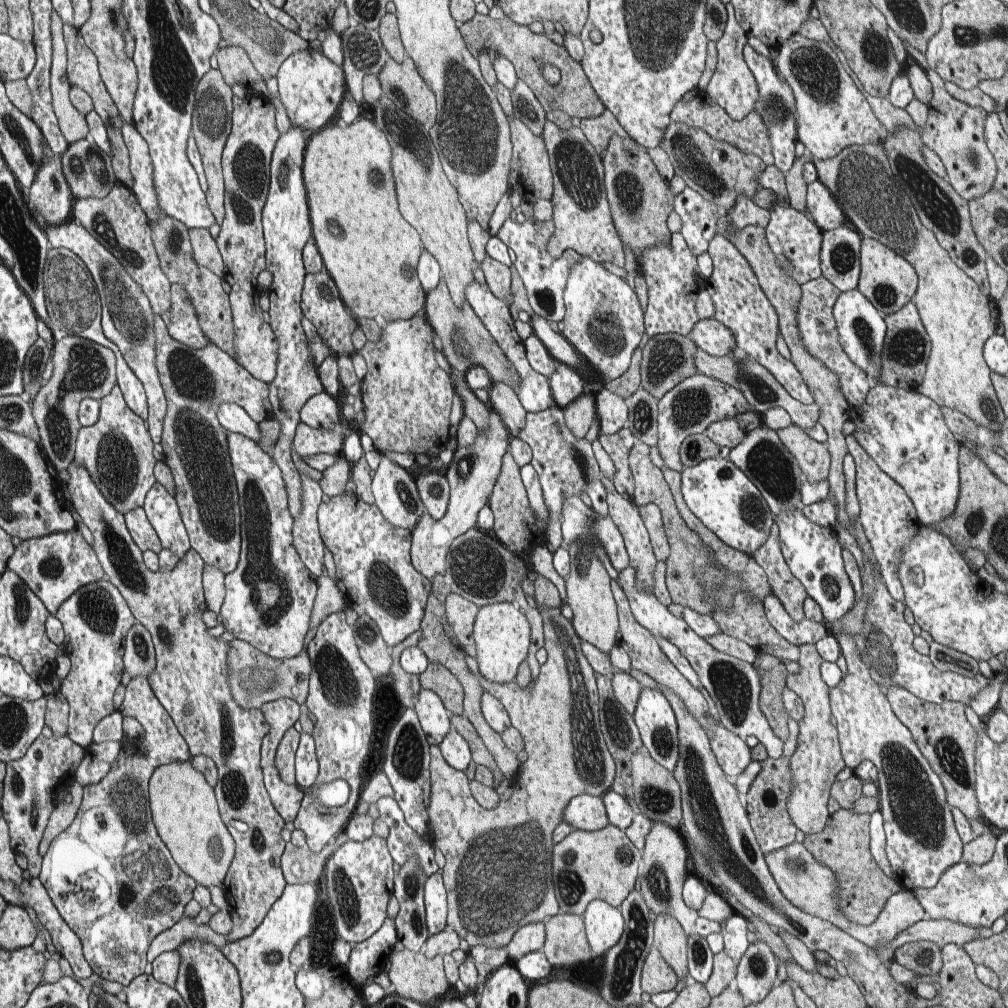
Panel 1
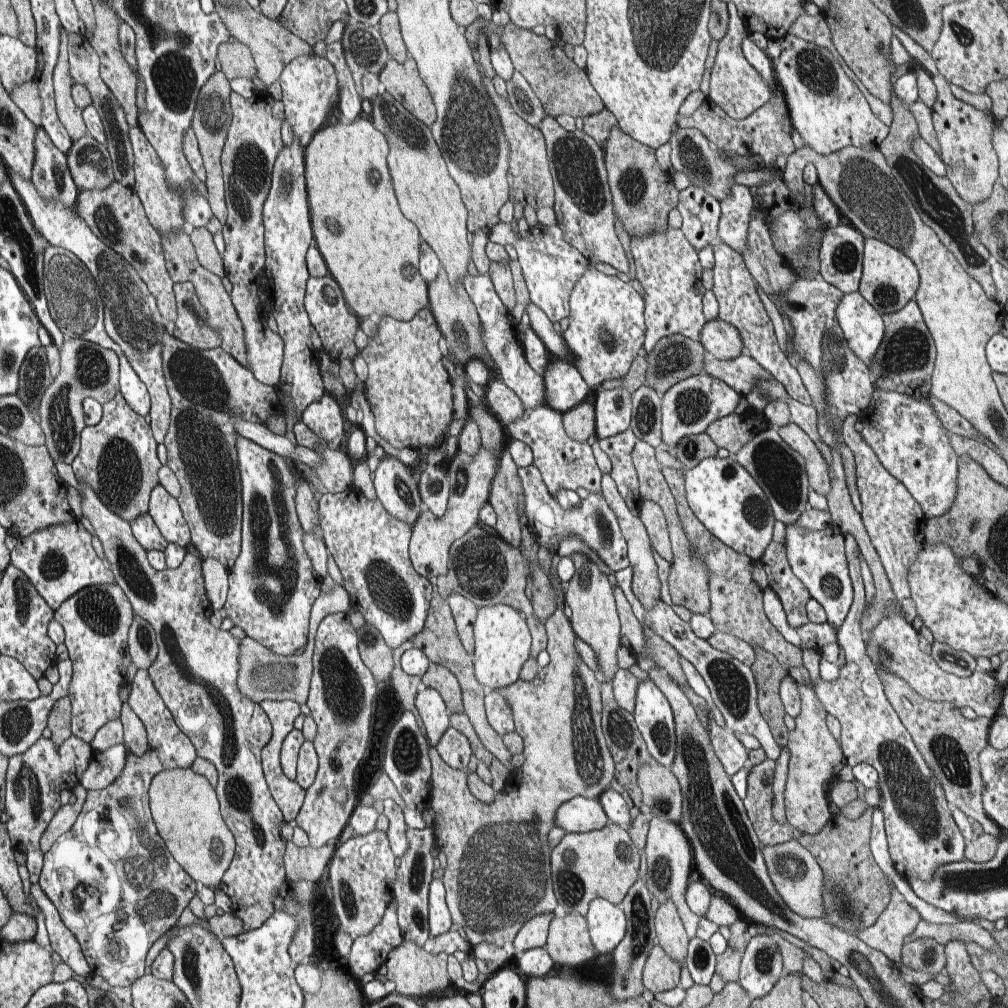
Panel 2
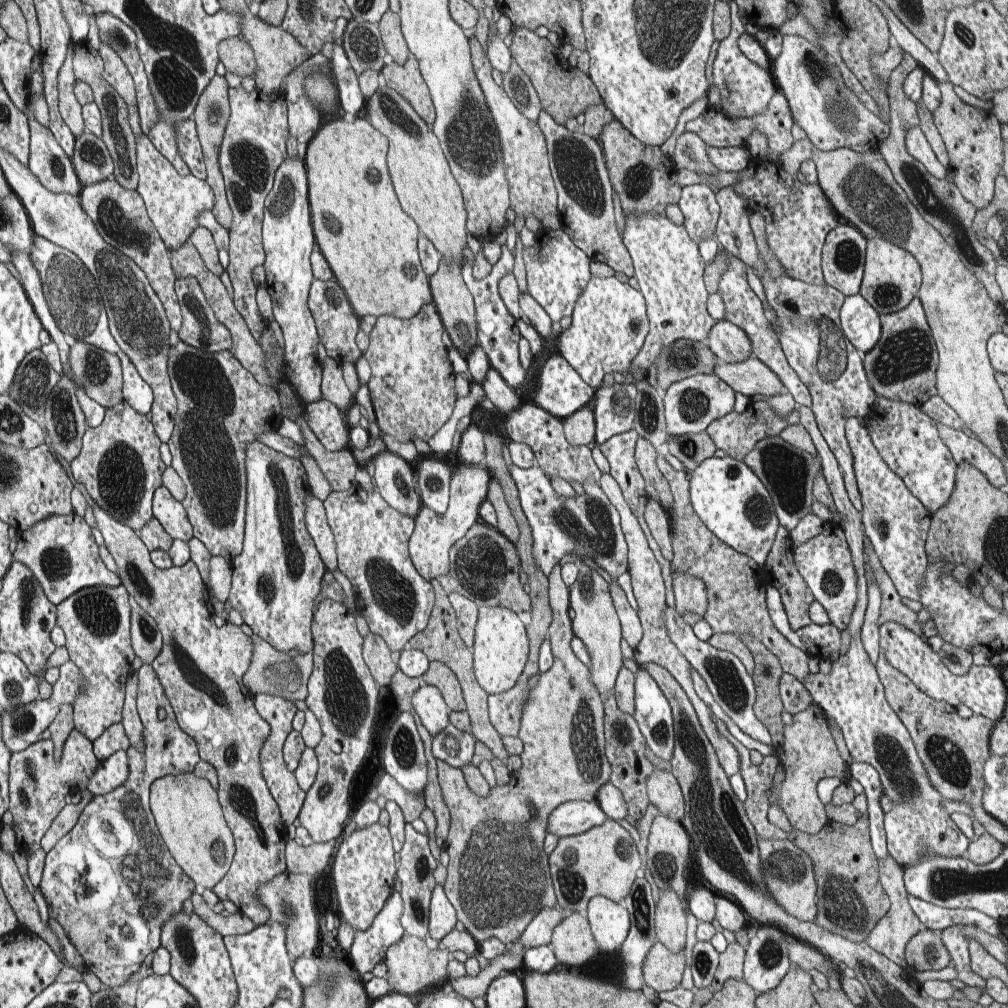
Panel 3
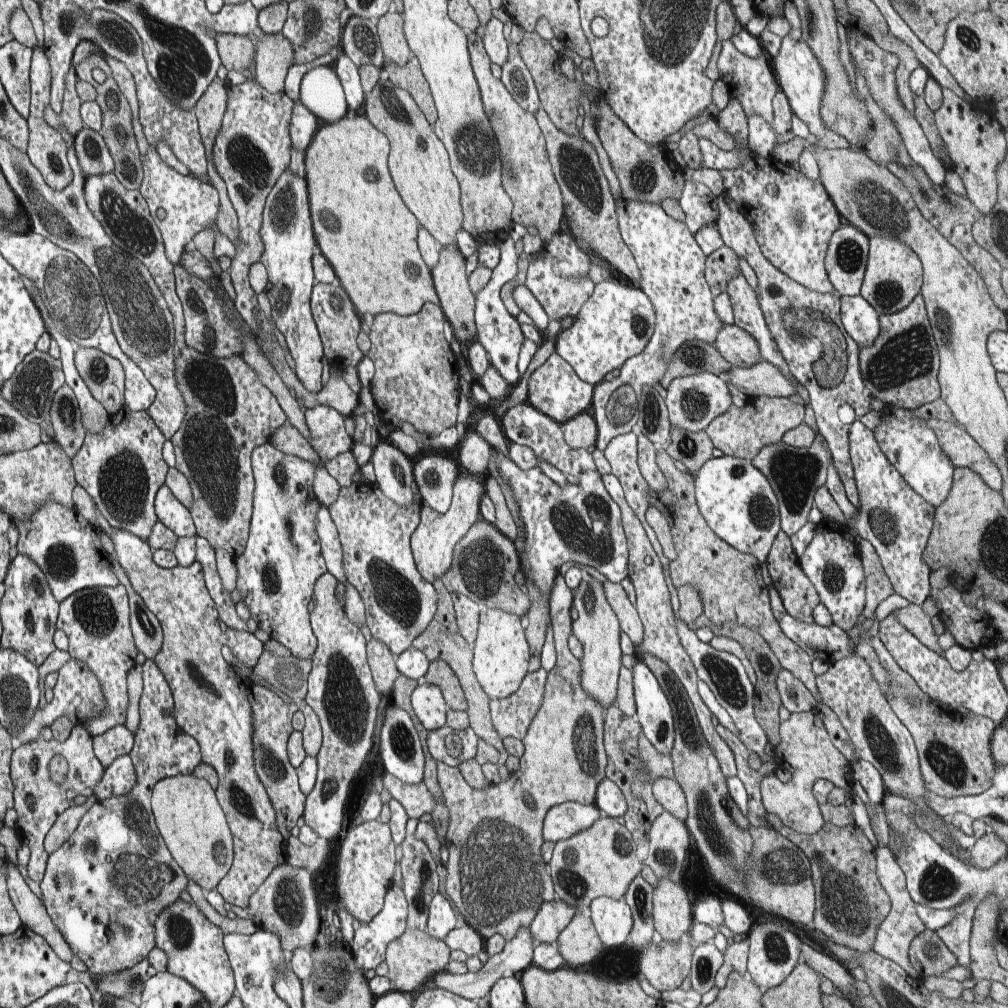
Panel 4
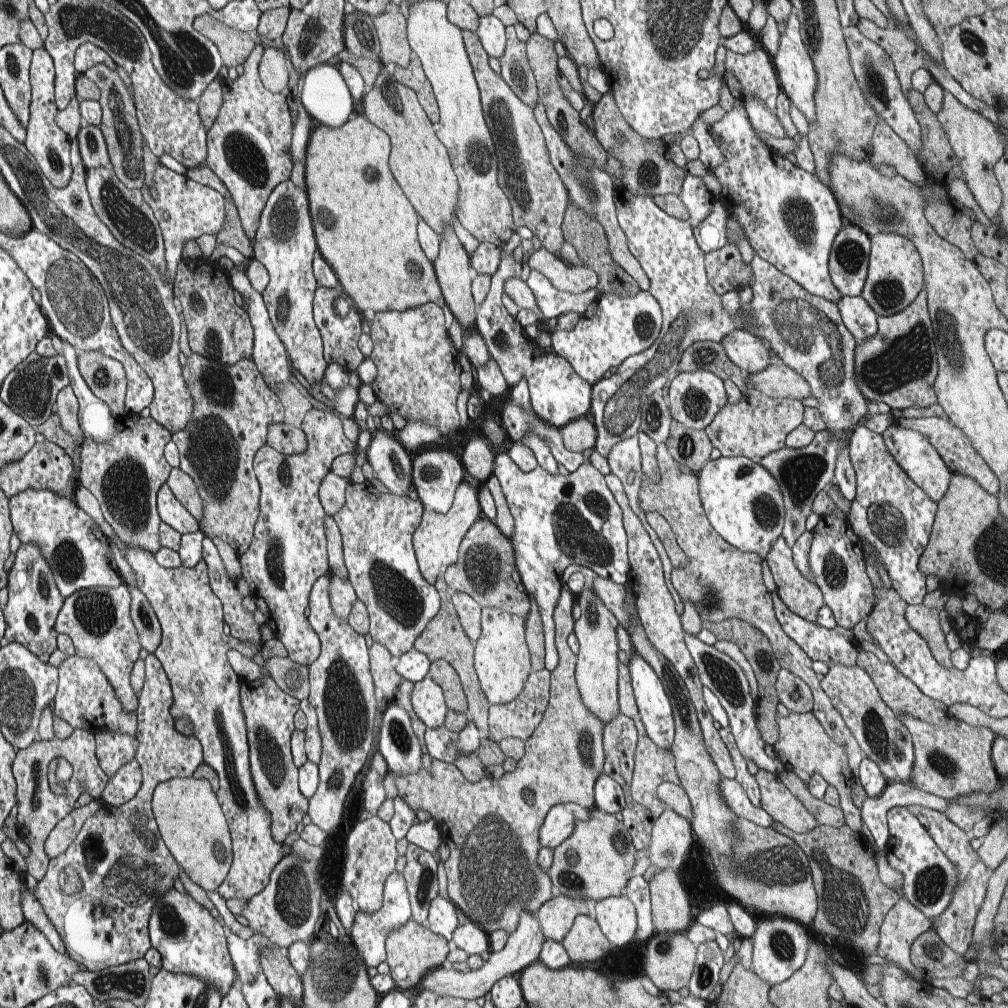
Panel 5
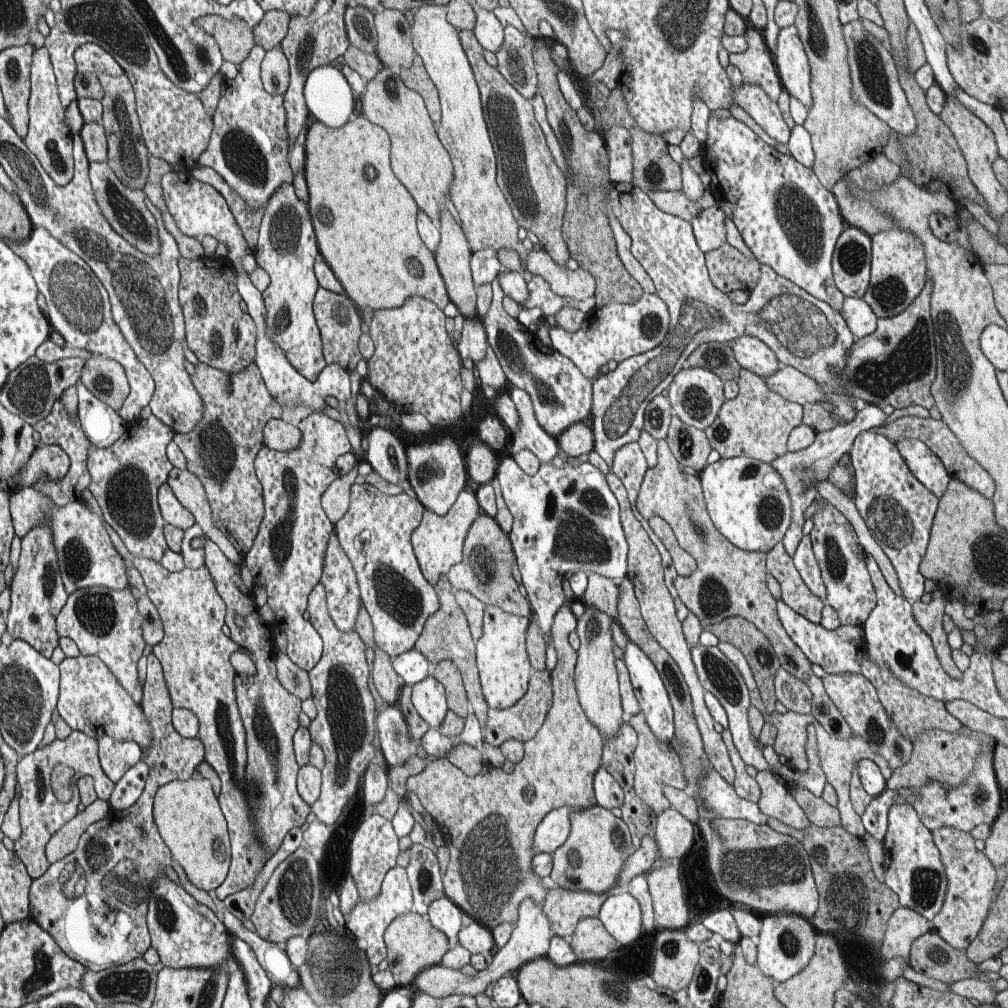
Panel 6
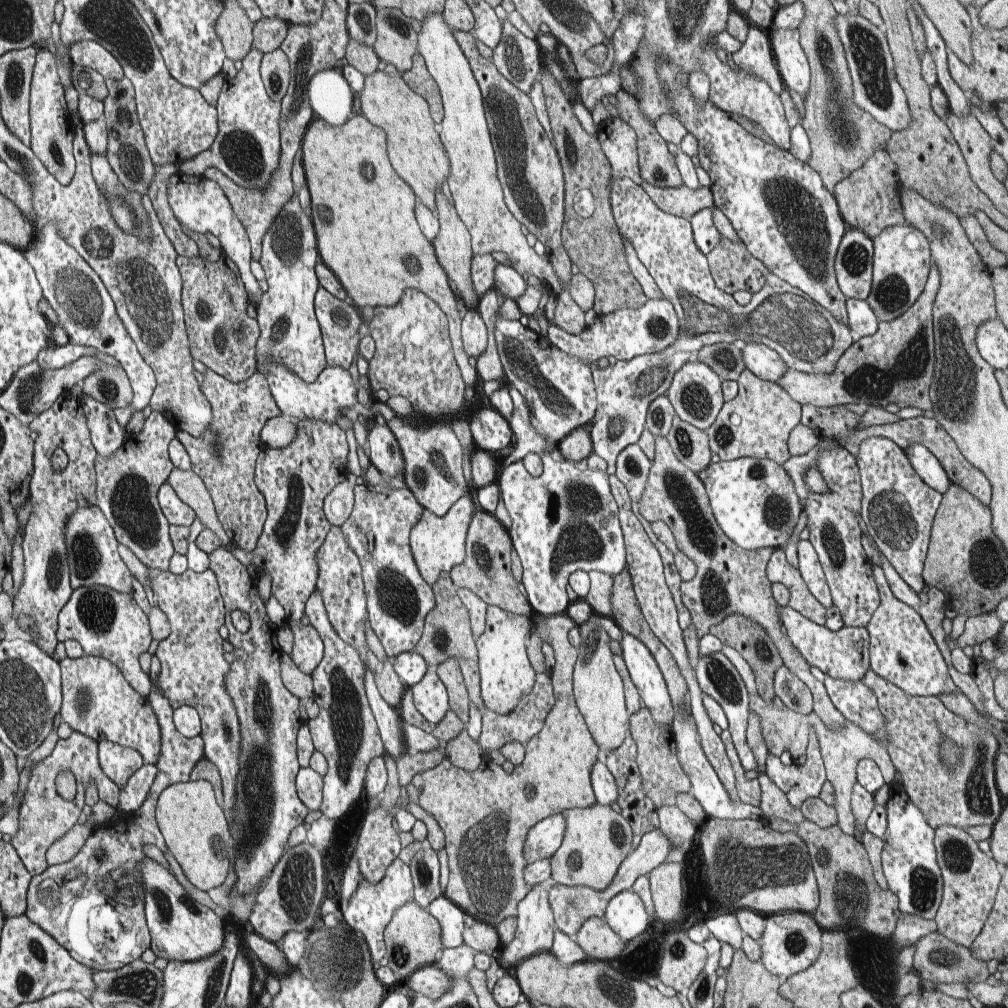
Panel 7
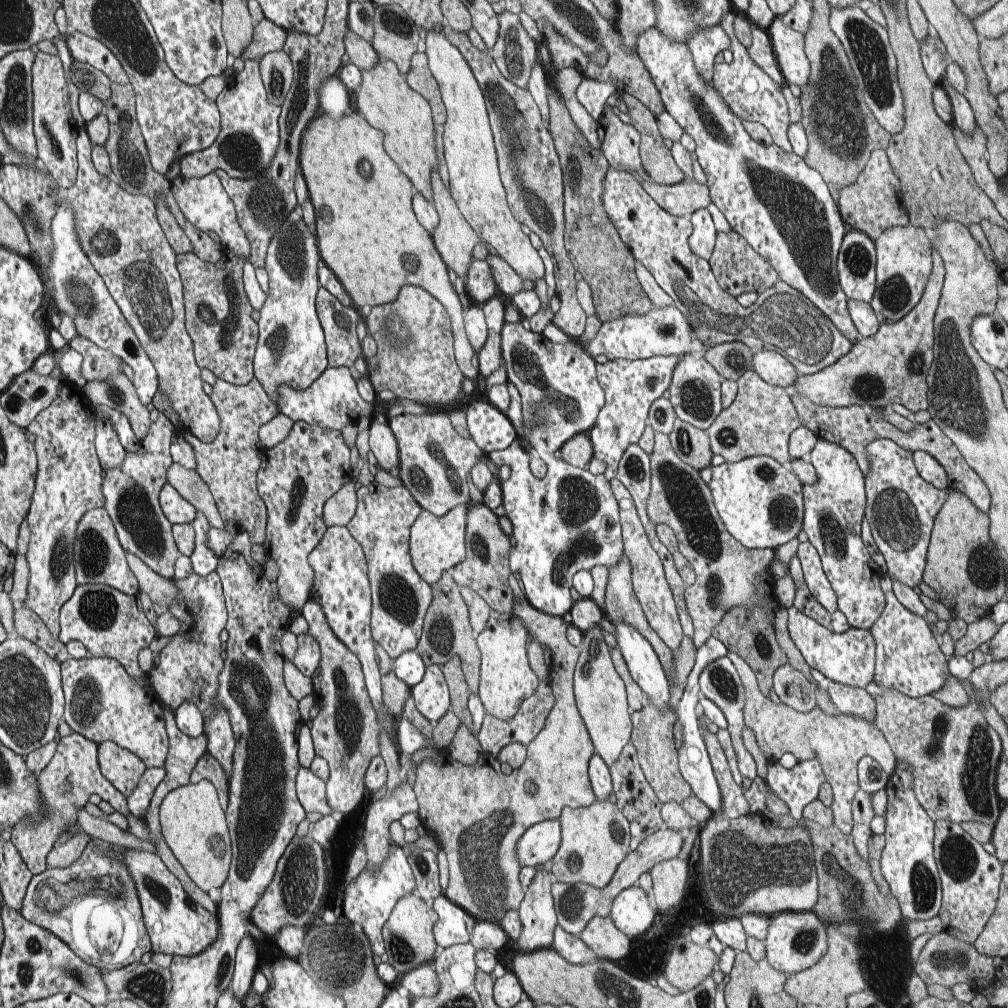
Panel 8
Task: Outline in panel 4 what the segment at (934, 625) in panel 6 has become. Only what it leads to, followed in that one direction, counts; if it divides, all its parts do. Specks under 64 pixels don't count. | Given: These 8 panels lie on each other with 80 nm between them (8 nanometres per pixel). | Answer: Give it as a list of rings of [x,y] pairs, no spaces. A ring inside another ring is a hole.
[[[910,604],[907,607],[896,609],[893,611],[898,621],[908,628],[926,648],[932,650],[939,656],[944,657],[944,650],[939,646],[939,635],[937,635],[931,624],[930,616],[926,616],[922,607]]]

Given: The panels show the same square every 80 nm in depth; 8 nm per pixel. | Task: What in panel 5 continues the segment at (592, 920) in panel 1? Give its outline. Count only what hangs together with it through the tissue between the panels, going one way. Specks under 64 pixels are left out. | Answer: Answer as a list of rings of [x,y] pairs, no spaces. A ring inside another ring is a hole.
[[[624,894],[595,903],[593,916],[613,946],[624,946],[633,941],[637,928],[636,908]]]

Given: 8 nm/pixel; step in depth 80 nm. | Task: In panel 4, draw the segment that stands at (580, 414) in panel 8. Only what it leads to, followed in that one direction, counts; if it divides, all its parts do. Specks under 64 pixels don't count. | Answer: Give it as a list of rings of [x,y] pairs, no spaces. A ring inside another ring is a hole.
[[[510,237],[503,241],[500,263],[494,268],[488,285],[475,296],[475,325],[478,326],[477,339],[489,354],[492,365],[498,369],[498,373],[511,388],[514,388],[520,382],[517,365],[521,346],[526,341],[517,318],[513,318],[508,313],[501,298],[502,290],[517,279],[519,256],[515,252],[515,242],[516,240]],[[553,353],[540,368],[536,368],[528,378],[527,402],[541,414],[562,425],[579,413],[589,411],[593,400],[593,387],[584,383],[570,364],[557,353]]]

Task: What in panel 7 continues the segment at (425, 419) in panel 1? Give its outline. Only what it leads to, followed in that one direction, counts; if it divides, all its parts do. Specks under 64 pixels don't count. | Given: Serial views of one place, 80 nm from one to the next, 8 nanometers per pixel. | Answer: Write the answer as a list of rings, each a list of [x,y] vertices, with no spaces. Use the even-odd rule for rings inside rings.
[[[412,289],[404,292],[398,304],[391,307],[374,307],[374,316],[368,323],[372,338],[375,340],[376,354],[369,360],[367,376],[371,390],[384,388],[391,396],[404,396],[414,407],[416,413],[430,418],[444,418],[446,412],[460,408],[464,402],[464,379],[461,368],[456,365],[452,342],[448,336],[448,318],[442,307],[422,291]]]

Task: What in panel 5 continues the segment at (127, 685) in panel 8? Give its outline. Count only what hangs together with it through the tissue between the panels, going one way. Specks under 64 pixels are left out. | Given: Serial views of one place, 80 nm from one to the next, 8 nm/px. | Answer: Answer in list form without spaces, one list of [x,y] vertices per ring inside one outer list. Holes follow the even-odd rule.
[[[73,655],[66,658],[60,666],[59,695],[52,706],[53,718],[62,718],[72,728],[90,730],[93,734],[100,732],[124,732],[136,737],[138,731],[138,717],[136,712],[124,709],[114,686],[108,678],[100,672],[94,660]]]

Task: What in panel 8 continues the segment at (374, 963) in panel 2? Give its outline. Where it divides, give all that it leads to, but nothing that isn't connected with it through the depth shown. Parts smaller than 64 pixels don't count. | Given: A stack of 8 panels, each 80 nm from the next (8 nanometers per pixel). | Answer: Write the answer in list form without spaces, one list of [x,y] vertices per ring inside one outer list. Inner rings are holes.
[[[396,848],[392,856],[384,860],[380,868],[365,868],[362,874],[352,884],[347,884],[342,904],[343,915],[353,924],[358,924],[374,950],[377,957],[385,953],[382,928],[390,917],[396,902],[408,894],[416,892],[414,870],[411,869],[410,859],[406,857],[402,848]]]

